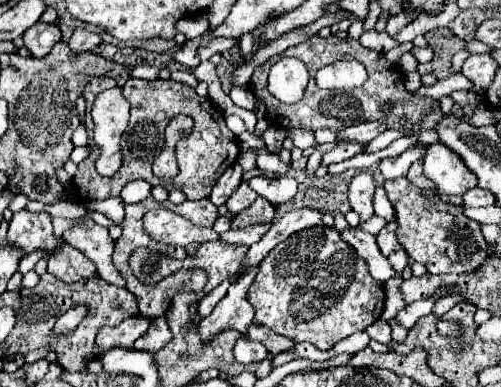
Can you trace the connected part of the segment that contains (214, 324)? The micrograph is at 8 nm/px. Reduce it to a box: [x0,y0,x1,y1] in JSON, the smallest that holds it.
[198,266,258,342]

